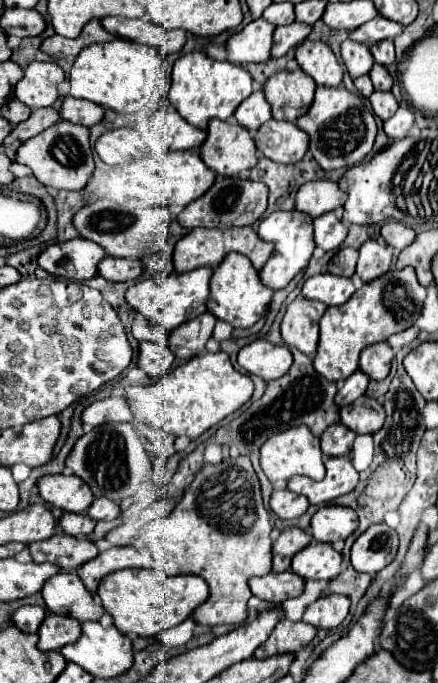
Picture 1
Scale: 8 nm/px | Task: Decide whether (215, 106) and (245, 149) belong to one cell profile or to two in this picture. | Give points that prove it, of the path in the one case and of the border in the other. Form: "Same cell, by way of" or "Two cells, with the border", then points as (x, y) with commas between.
Two cells, with the border (210, 121), (210, 119), (221, 119), (222, 121), (233, 119)

